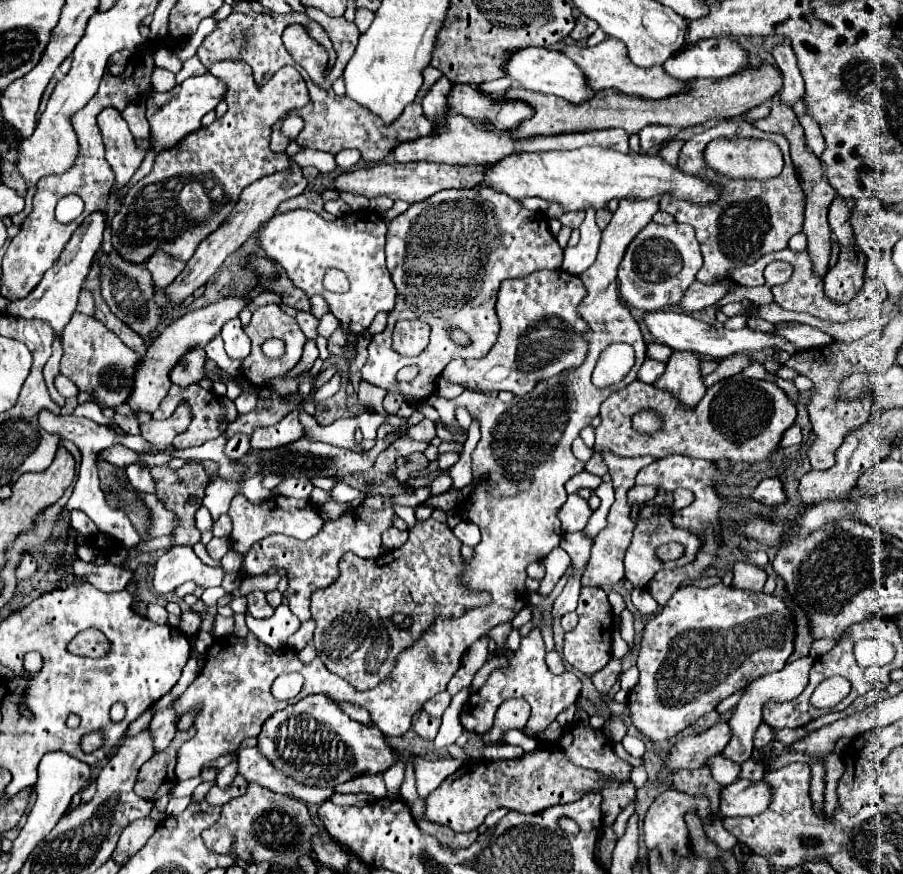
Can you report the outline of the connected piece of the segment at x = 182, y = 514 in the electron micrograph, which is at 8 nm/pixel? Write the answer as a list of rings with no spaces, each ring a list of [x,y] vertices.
[[[189,461],[177,471],[171,471],[165,465],[161,465],[161,467],[151,467],[151,475],[157,481],[157,497],[163,499],[165,505],[171,511],[175,511],[179,515],[179,519],[181,519],[181,527],[177,527],[173,531],[173,537],[175,537],[173,545],[195,545],[201,539],[201,533],[195,527],[195,511],[199,509],[201,499],[203,499],[203,489],[209,483],[209,479],[207,479],[207,475],[203,471],[203,465],[195,463],[195,461]]]

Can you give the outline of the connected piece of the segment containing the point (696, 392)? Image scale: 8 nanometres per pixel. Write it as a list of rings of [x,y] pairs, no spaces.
[[[679,351],[671,355],[663,377],[655,381],[655,385],[671,391],[683,405],[693,407],[707,391],[707,387],[703,387],[703,379],[699,355],[691,355],[691,351]]]

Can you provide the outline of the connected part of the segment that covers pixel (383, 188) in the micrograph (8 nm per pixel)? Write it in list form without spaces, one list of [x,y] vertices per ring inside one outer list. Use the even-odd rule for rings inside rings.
[[[375,163],[373,167],[361,167],[355,171],[341,173],[333,179],[333,189],[347,191],[353,195],[365,195],[369,199],[389,197],[393,201],[403,199],[407,203],[425,201],[437,191],[457,189],[457,187],[475,187],[483,183],[483,167],[457,167],[447,163]]]

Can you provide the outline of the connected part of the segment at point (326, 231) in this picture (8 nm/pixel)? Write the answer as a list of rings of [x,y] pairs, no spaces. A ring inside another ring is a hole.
[[[307,209],[275,213],[257,231],[257,241],[271,259],[277,259],[285,267],[299,289],[303,289],[309,297],[321,295],[329,303],[331,313],[349,333],[363,333],[379,311],[389,313],[395,305],[395,285],[385,265],[385,221],[379,213],[349,213],[335,221],[325,221],[323,217]],[[357,265],[367,267],[357,271]],[[327,269],[343,271],[351,285],[349,291],[327,291],[323,287]]]

